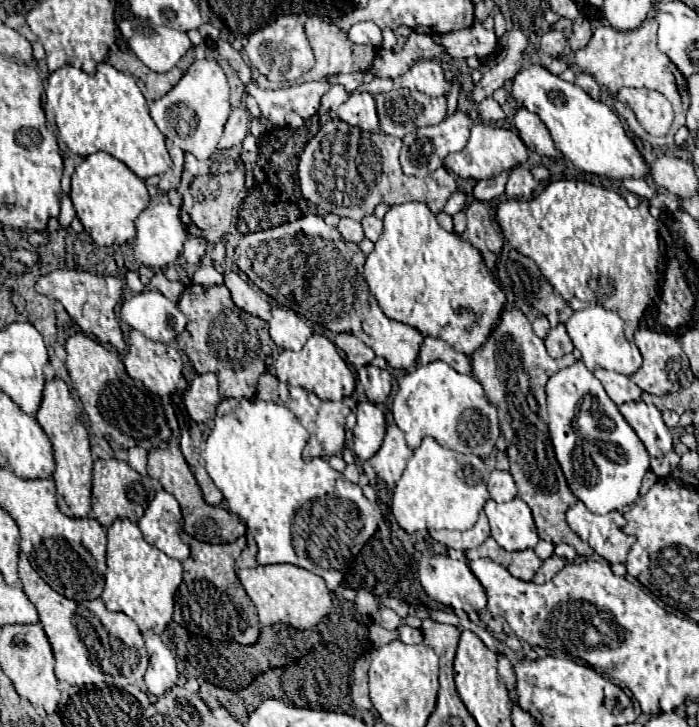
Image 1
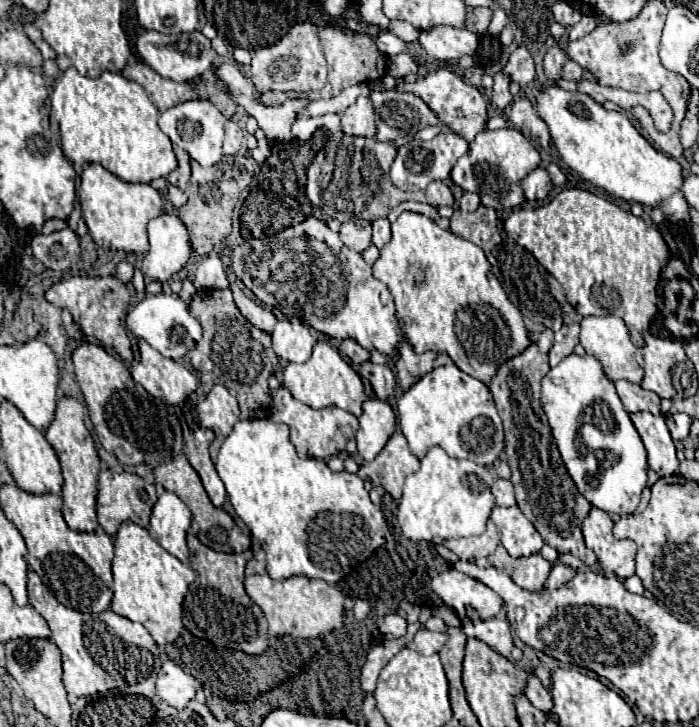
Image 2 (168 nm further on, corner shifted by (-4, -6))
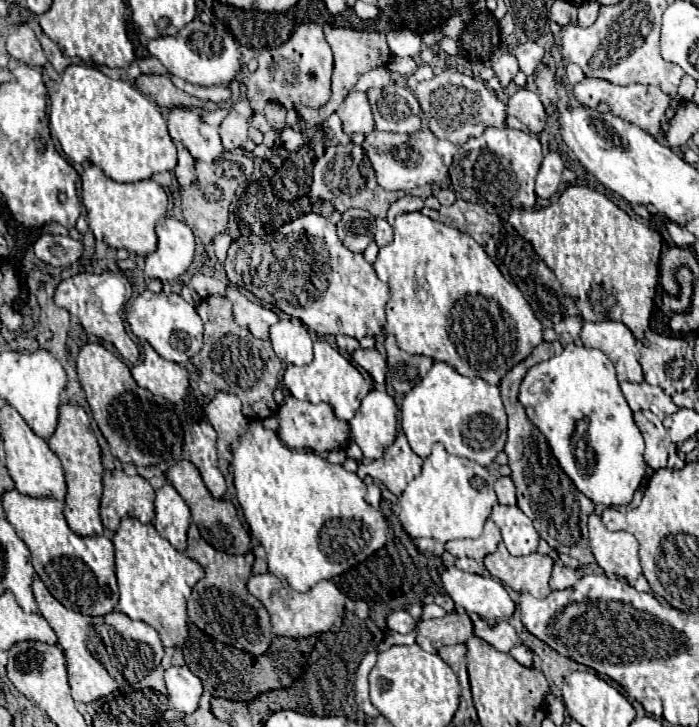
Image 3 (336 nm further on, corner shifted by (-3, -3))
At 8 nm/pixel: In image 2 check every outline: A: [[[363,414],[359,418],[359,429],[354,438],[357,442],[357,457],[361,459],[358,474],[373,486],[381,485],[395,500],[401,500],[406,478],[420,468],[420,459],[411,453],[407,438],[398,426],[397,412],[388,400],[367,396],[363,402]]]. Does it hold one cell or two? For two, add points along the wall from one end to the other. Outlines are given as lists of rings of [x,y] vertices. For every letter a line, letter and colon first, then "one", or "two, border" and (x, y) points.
A: two, border (397, 425), (377, 454), (371, 460), (361, 461)

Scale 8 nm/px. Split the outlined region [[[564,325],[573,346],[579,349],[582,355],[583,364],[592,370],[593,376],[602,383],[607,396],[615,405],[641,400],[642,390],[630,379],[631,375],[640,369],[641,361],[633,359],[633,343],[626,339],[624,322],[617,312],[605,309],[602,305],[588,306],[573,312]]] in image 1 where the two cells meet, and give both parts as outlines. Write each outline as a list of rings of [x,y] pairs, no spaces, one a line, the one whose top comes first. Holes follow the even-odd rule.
[[[602,305],[588,306],[586,309],[573,312],[564,325],[573,346],[579,349],[583,364],[587,369],[617,371],[630,378],[635,371],[640,369],[641,361],[633,359],[633,353],[631,353],[631,349],[634,351],[633,343],[626,339],[624,322],[617,312],[605,309]]]
[[[595,369],[592,373],[602,383],[607,396],[615,405],[641,400],[642,390],[631,381],[630,377],[606,369]]]

